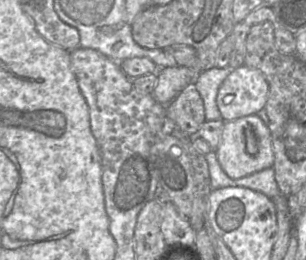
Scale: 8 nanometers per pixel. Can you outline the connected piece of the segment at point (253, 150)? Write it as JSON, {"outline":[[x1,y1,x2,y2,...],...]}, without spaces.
{"outline":[[263,112,224,122,221,140,214,151,221,168,232,179,240,179,272,168,274,164,272,137]]}

